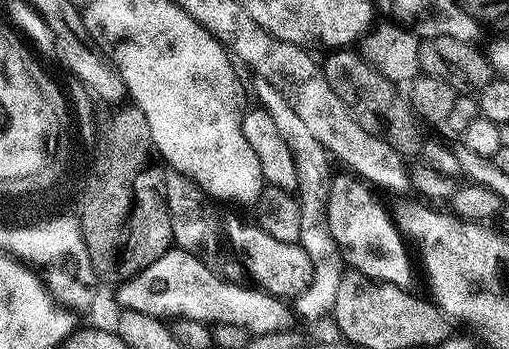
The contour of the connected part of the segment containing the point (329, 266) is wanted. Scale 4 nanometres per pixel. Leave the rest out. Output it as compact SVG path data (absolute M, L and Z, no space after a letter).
M256 77L255 98L258 105L277 124L277 132L281 132L281 140L289 144L289 152L293 156L293 164L297 168L297 201L301 212L301 236L298 245L302 246L305 256L309 258L311 265L311 279L305 289L301 291L298 298L294 299L293 310L307 322L319 322L323 317L330 315L335 308L335 297L337 296L337 284L341 284L345 273L345 255L335 243L329 227L329 202L327 197L333 194L333 178L331 182L331 166L333 159L325 144L309 136L309 128L305 128L301 116L289 108L289 100L269 84L269 80Z

